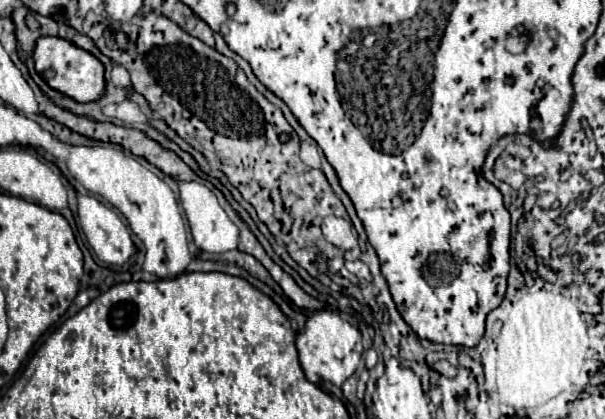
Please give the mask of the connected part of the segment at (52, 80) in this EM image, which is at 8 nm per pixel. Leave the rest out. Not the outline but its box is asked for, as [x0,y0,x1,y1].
[33,36,105,102]

